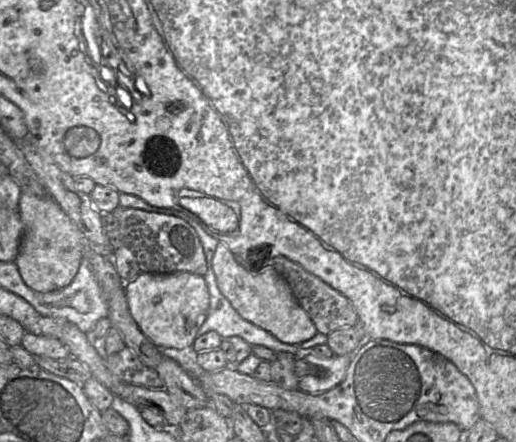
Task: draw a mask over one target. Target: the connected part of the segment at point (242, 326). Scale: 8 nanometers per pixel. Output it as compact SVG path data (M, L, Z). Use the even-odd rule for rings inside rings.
M183 218L183 221L188 223L195 230L196 234L198 235L198 237L201 241L201 244L203 246L203 251L205 254L206 264L207 264L207 271L203 277L205 279L205 282L206 282L206 284L208 286L208 290L209 290L209 299L210 299L209 309L208 309L208 314L207 314L205 321L203 322L203 324L201 325L201 327L199 328L199 330L197 332L197 337L208 331L216 331L222 338L228 338L231 336L239 336L239 337L243 338L247 343L252 345L252 347L254 345L263 345L277 353L288 352L293 355L297 354L297 350L298 350L297 346L293 346L293 345L281 342L275 336L273 336L270 332L243 319L239 315L239 313L233 308L231 303L220 292L220 290L217 286L215 274L213 272L212 258L213 258L213 255L215 253L215 250L216 250L216 247L217 247L219 241L216 238L214 238L213 236L211 236L210 234L208 234L207 232L205 232L200 227L200 225L197 224L196 222L194 222L193 220Z

